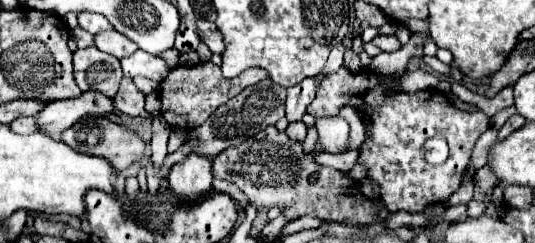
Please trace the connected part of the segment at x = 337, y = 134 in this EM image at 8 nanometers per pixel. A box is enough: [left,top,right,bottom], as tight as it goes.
[315,116,349,152]

